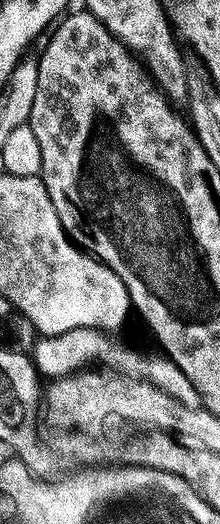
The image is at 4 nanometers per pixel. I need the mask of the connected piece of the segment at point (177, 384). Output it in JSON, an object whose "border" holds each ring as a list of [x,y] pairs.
{"border":[[[79,328],[71,331],[70,334],[55,337],[45,337],[39,342],[36,352],[34,351],[34,363],[37,372],[41,377],[51,379],[56,382],[63,377],[73,376],[79,371],[87,369],[89,366],[102,365],[107,369],[116,371],[127,378],[136,380],[145,380],[164,391],[172,399],[176,399],[178,403],[196,406],[201,403],[198,390],[192,385],[192,380],[186,378],[186,374],[182,374],[182,370],[178,365],[167,357],[154,358],[142,352],[138,352],[134,348],[122,346],[112,339],[107,338],[107,333],[94,328]]]}

